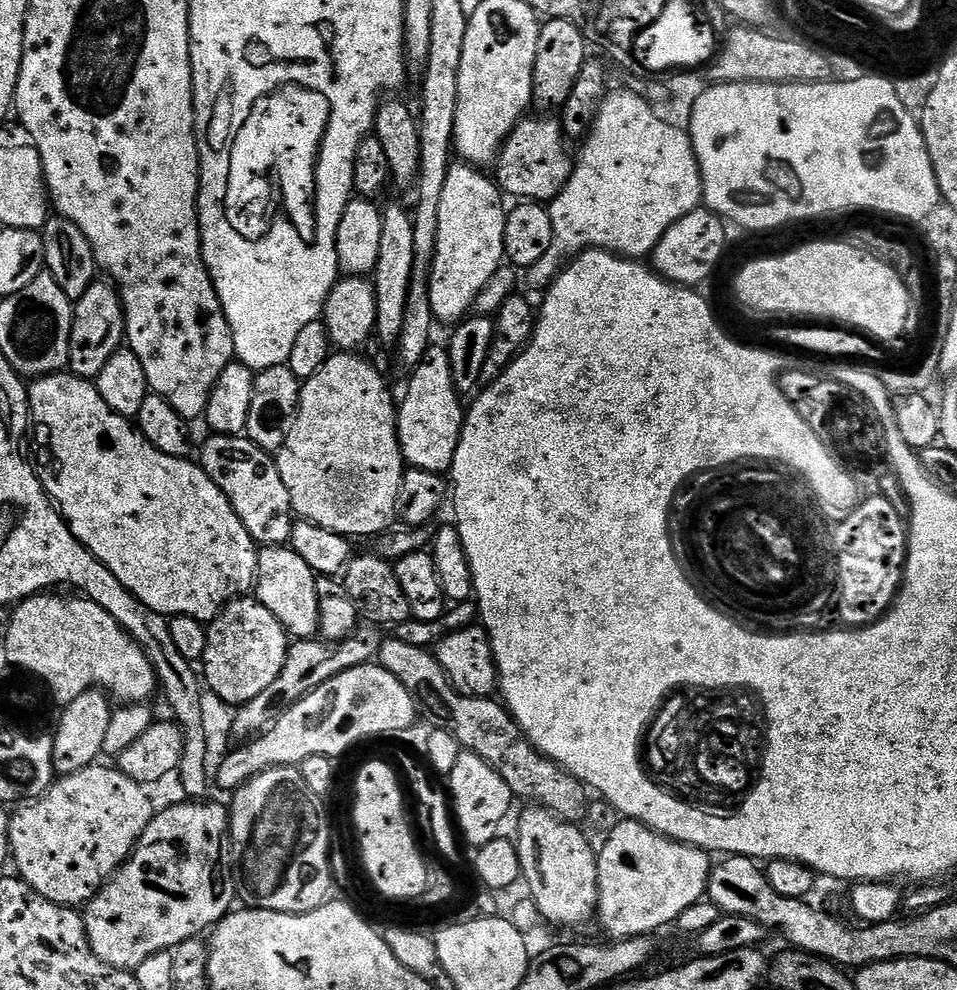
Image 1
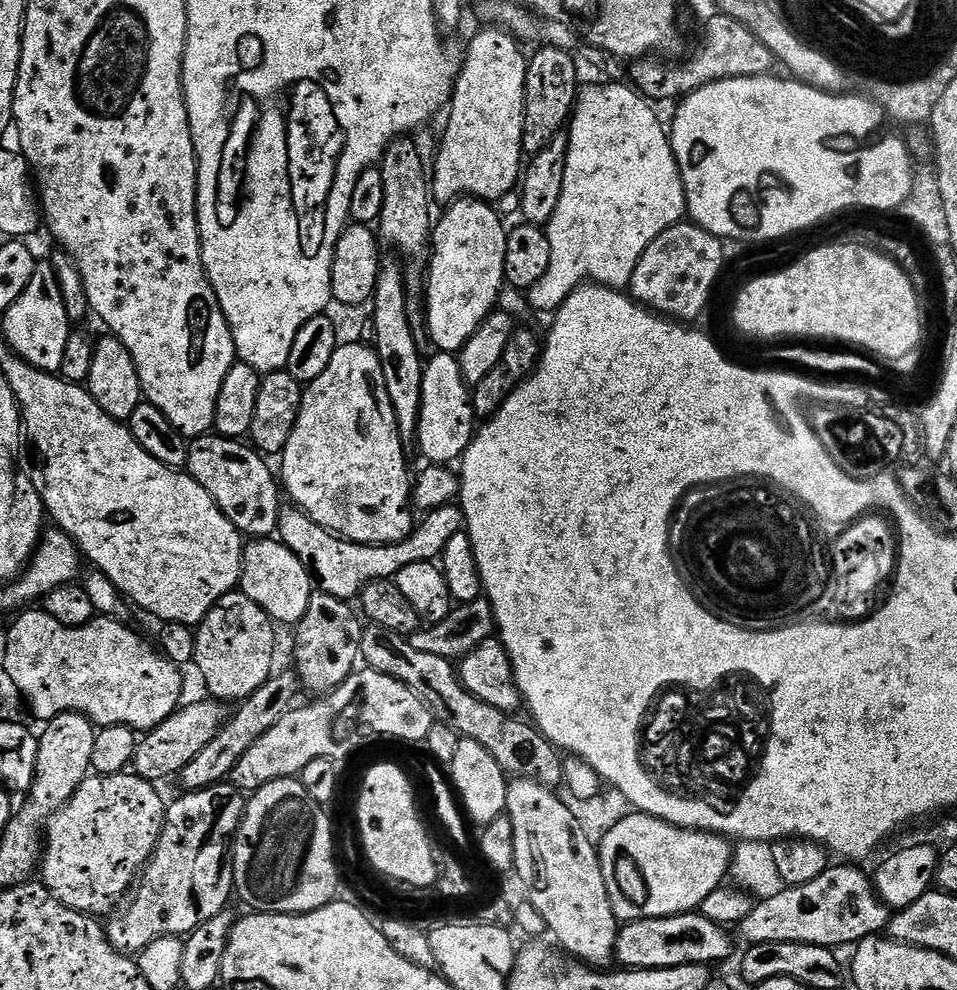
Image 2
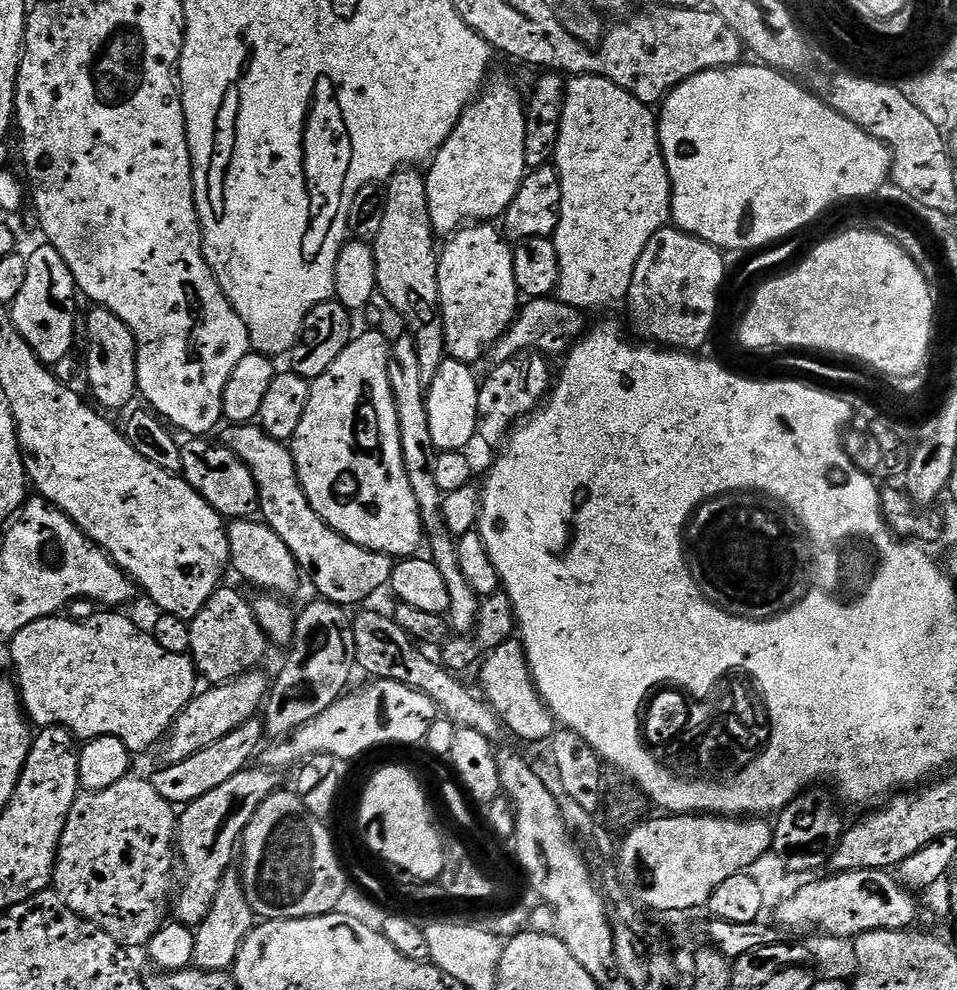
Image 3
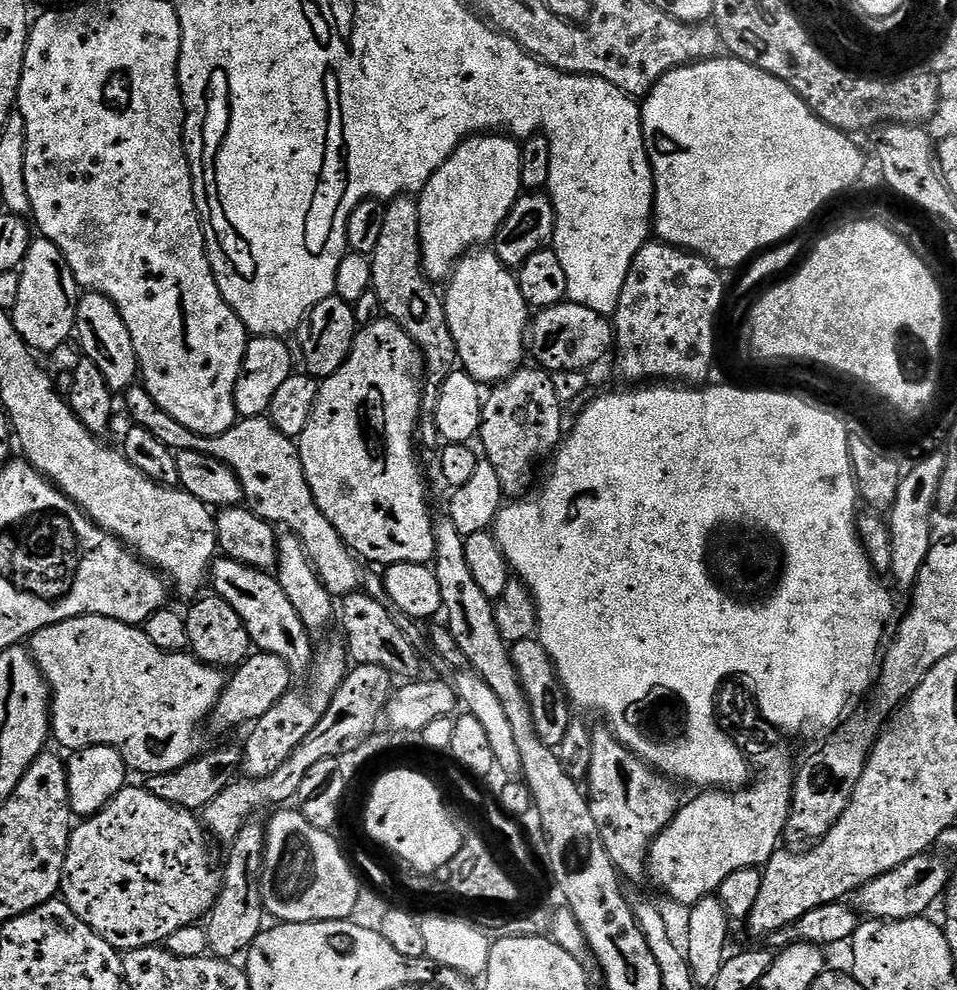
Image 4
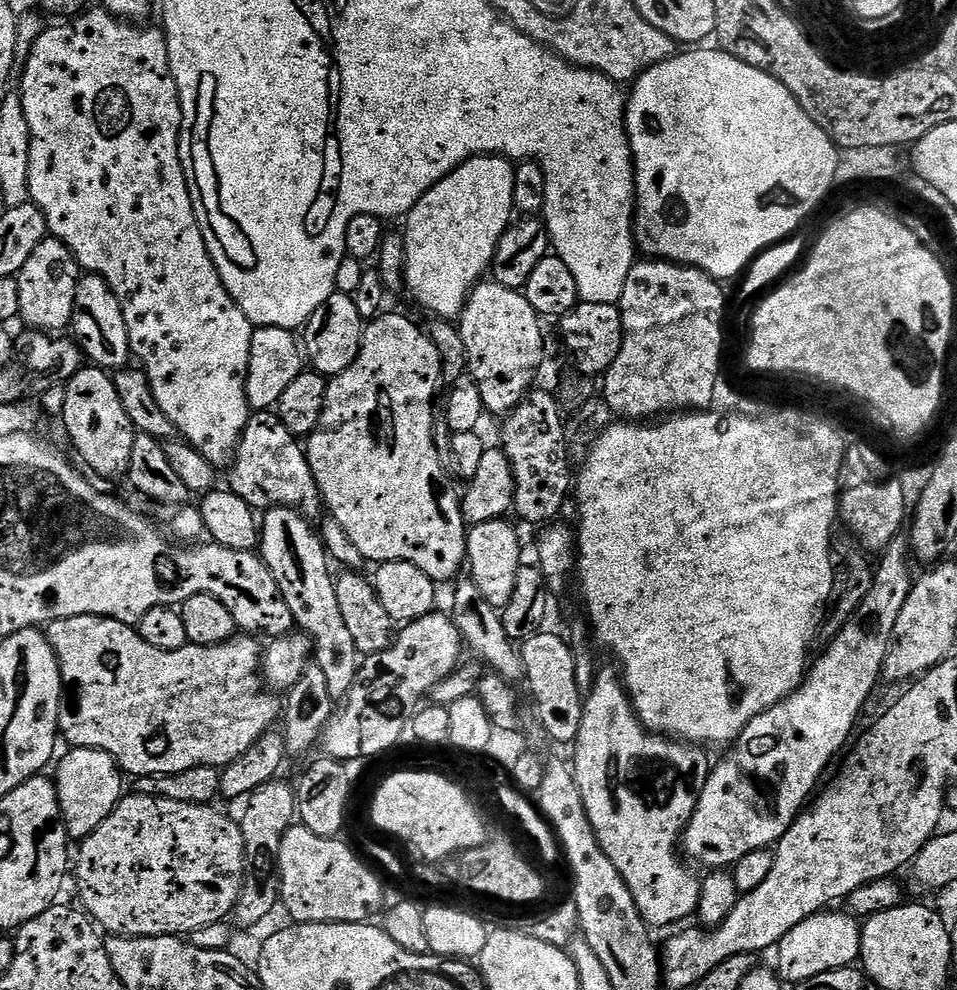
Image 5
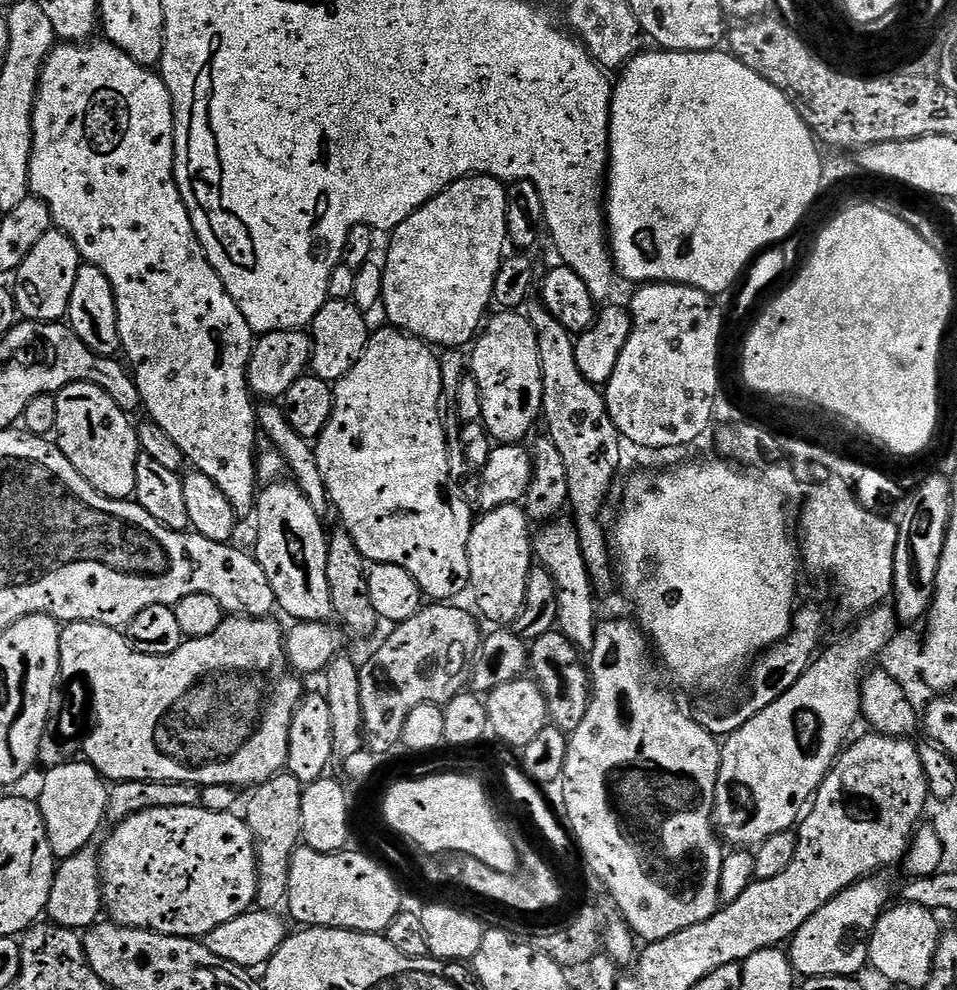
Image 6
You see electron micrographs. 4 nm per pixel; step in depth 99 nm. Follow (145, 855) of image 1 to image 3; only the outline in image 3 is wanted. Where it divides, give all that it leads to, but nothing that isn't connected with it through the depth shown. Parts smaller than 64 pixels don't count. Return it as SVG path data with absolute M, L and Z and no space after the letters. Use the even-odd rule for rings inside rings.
M249 766L243 772L234 774L223 786L202 794L194 803L187 805L179 813L176 825L176 843L178 856L184 859L184 868L188 877L184 880L184 889L180 897L174 900L175 919L189 926L199 926L207 921L210 906L218 894L218 888L228 868L233 867L232 855L237 855L246 826L250 818L281 787L281 773L267 767Z

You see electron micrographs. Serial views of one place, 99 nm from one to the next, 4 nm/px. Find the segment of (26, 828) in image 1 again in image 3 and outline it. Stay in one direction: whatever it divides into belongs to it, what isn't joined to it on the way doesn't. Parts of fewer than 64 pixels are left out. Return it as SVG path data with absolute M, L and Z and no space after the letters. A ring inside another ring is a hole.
M132 779L114 782L114 786L101 792L77 796L56 851L54 877L54 891L67 908L129 949L147 945L149 938L166 923L164 911L170 908L167 896L172 888L172 856L174 860L178 823L177 809L156 793L151 782Z

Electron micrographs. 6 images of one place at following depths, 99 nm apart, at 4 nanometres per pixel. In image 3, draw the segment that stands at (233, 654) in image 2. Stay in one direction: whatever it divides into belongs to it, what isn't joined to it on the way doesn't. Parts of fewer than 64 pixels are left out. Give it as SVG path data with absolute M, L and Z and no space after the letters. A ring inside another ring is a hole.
M221 586L215 594L198 610L198 614L188 625L190 630L191 655L196 671L201 677L208 679L209 685L225 684L227 680L238 678L242 674L253 671L256 664L270 648L270 641L265 636L258 618L254 614L249 597L235 592L232 588Z

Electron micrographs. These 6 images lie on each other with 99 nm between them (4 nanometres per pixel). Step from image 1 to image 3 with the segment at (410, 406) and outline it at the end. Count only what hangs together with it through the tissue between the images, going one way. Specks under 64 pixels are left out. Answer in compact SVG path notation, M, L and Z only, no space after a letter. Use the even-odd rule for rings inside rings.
M445 358L434 374L434 382L426 385L430 438L434 438L437 452L464 452L467 444L478 436L478 394L480 380L469 365Z

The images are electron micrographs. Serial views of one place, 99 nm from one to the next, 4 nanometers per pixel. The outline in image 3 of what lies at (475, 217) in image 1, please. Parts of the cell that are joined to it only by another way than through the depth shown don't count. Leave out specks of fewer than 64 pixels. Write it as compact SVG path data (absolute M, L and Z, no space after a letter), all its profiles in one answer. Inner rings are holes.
M492 222L465 226L443 241L438 256L438 290L446 352L451 359L476 366L515 320L522 297L514 282L512 249L504 232Z

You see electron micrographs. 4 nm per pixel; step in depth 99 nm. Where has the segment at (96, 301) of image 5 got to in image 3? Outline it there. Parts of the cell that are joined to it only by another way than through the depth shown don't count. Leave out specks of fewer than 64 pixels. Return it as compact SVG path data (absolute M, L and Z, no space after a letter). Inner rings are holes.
M99 306L87 313L89 322L89 344L86 349L86 376L88 372L88 384L92 387L91 399L101 409L124 408L132 399L137 399L138 389L138 362L136 361L136 339L134 334L109 308Z

